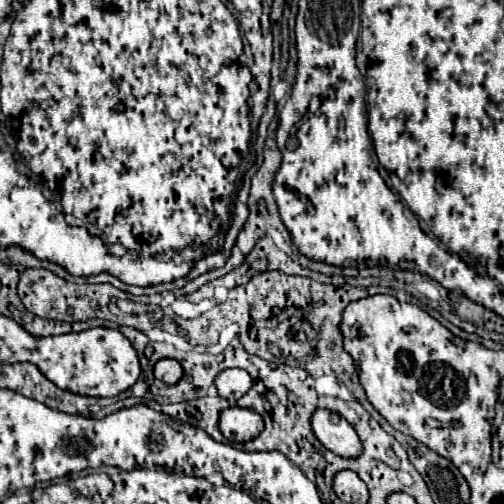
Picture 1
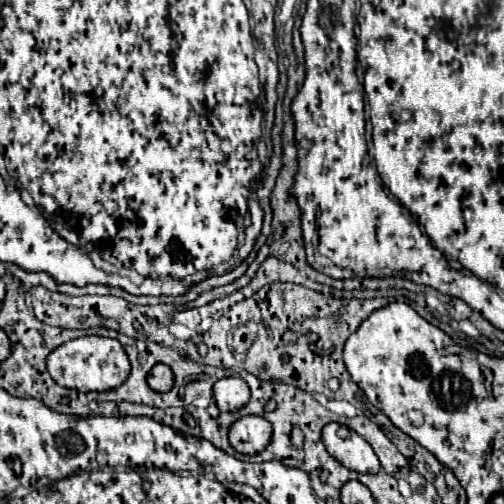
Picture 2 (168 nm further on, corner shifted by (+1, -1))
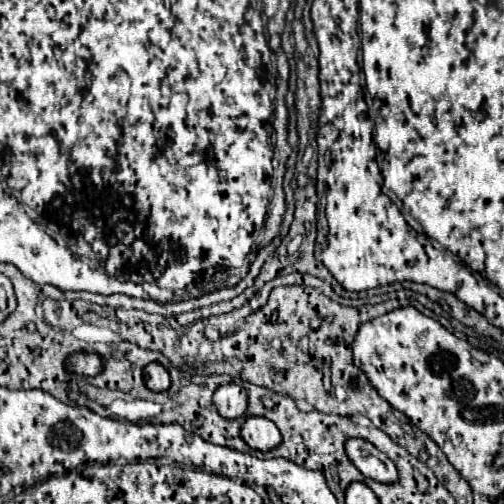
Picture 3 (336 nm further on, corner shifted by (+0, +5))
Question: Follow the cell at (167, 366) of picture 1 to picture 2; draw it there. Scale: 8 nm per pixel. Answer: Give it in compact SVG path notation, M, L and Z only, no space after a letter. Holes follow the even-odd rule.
M156 364L148 374L148 384L156 392L168 392L174 386L174 374L166 364Z

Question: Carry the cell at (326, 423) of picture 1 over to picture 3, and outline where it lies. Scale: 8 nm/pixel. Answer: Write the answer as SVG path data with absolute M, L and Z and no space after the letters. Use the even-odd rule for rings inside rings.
M351 438L345 444L345 452L349 460L357 466L357 470L367 478L373 478L383 484L391 484L397 480L395 464L383 452L379 452L371 442L363 438Z

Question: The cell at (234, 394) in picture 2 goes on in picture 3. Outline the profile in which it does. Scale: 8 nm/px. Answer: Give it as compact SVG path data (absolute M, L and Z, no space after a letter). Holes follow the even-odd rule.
M235 382L223 384L215 390L213 404L223 418L239 418L247 408L247 390Z

